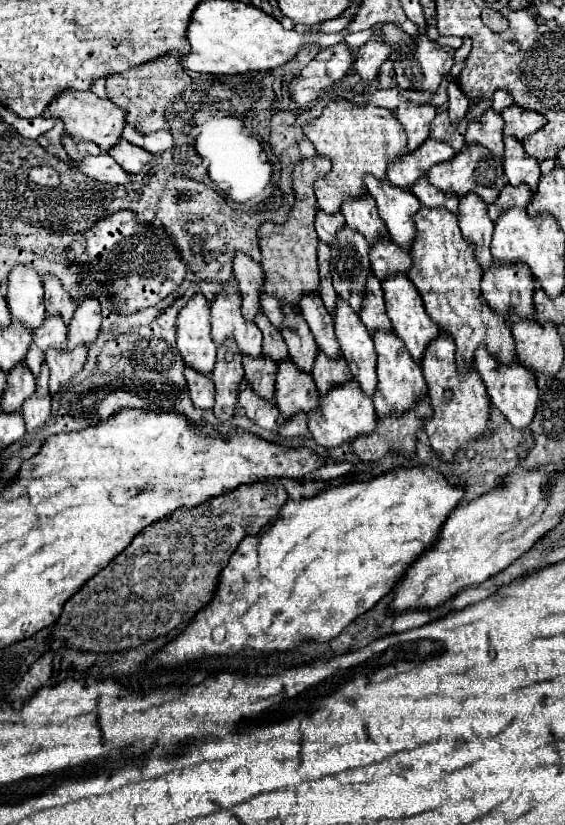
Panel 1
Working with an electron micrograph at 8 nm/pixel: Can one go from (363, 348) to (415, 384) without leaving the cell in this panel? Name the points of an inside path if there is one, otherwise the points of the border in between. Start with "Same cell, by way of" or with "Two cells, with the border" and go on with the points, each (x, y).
Two cells, with the border (371, 335), (377, 352), (376, 370), (378, 379), (377, 392), (374, 394), (374, 397), (372, 399)

